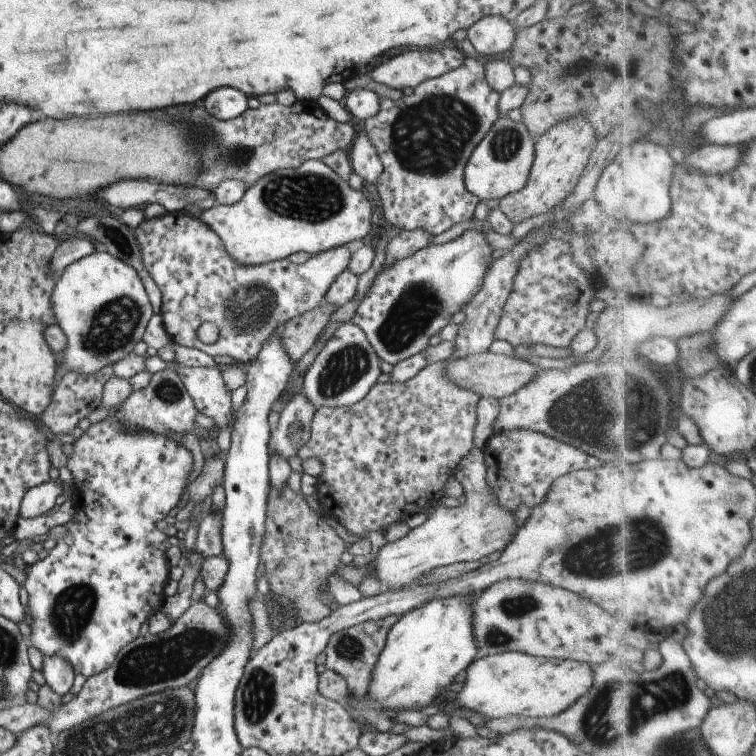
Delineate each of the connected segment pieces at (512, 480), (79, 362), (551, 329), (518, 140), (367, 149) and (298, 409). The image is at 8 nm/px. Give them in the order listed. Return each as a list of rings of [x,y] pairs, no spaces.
[[[502,430],[491,432],[487,446],[482,448],[483,463],[487,469],[486,484],[498,496],[500,504],[516,514],[520,505],[535,509],[550,492],[554,481],[562,475],[602,466],[604,460],[570,446],[562,440],[534,430]]]
[[[102,249],[73,262],[61,272],[52,294],[52,310],[56,314],[56,325],[68,338],[64,352],[58,357],[58,378],[62,378],[68,372],[90,376],[102,370],[104,366],[115,365],[119,360],[131,355],[134,346],[142,340],[147,324],[154,315],[153,304],[134,266],[114,258]]]
[[[553,238],[522,258],[500,314],[496,339],[507,339],[514,348],[529,342],[529,339],[534,343],[563,348],[569,346],[574,336],[582,333],[592,317],[605,308],[601,295],[594,292],[595,281],[584,276],[584,270],[574,262],[570,247],[569,242]]]
[[[501,115],[468,158],[464,168],[468,192],[487,203],[490,200],[502,200],[522,190],[534,164],[535,141],[523,122],[518,123],[508,115]]]
[[[361,131],[352,140],[349,157],[351,168],[366,182],[366,184],[378,184],[378,176],[382,174],[382,163],[380,162],[376,146],[370,140],[365,131]]]
[[[301,390],[280,412],[278,426],[270,428],[270,454],[282,456],[286,462],[297,455],[302,443],[311,432],[310,425],[316,414],[316,406],[310,404]]]

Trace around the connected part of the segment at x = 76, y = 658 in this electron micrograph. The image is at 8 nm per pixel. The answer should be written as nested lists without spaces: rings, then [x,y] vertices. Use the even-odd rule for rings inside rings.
[[[113,413],[108,414],[103,420],[90,424],[86,431],[80,431],[80,437],[70,444],[73,447],[73,455],[68,456],[67,467],[73,478],[73,492],[69,496],[74,504],[75,516],[66,524],[67,534],[57,540],[56,546],[48,551],[48,555],[27,566],[27,578],[22,583],[22,589],[28,593],[28,608],[32,616],[32,634],[30,634],[30,643],[34,648],[38,648],[43,656],[60,656],[68,664],[72,664],[75,674],[82,674],[84,678],[90,678],[95,674],[100,674],[108,669],[108,666],[114,662],[116,655],[123,646],[138,637],[138,632],[150,616],[160,610],[165,601],[164,588],[169,582],[170,565],[166,557],[168,546],[164,546],[166,536],[158,530],[157,522],[168,521],[168,517],[175,514],[173,508],[178,506],[182,499],[183,490],[188,486],[187,480],[194,470],[194,456],[187,447],[173,440],[173,438],[164,438],[164,434],[152,434],[148,430],[124,430],[120,422],[116,420]]]

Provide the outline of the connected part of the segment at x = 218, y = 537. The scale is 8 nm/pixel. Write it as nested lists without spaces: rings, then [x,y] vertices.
[[[216,510],[216,512],[206,512],[200,520],[193,548],[203,560],[222,554],[222,518],[222,510]]]

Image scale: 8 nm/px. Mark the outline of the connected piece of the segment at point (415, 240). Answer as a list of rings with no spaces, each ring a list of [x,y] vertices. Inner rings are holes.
[[[420,228],[396,234],[396,236],[388,242],[388,246],[386,246],[386,260],[384,260],[381,270],[388,268],[388,266],[394,266],[394,262],[398,262],[398,260],[402,260],[402,258],[408,258],[408,256],[412,256],[414,252],[418,252],[418,250],[430,246],[435,236],[436,234],[430,234],[430,232],[420,230]]]

